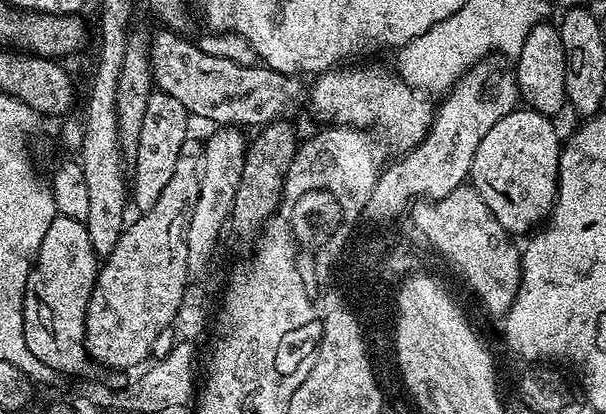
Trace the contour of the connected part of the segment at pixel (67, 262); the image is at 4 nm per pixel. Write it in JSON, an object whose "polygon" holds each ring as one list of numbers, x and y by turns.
{"polygon":[[65,214,55,216,30,269,22,313,28,350,56,374,67,372,70,376,81,377,88,365,86,307,94,283,98,281,99,267,100,256,92,246,85,223,79,217,77,220]]}

